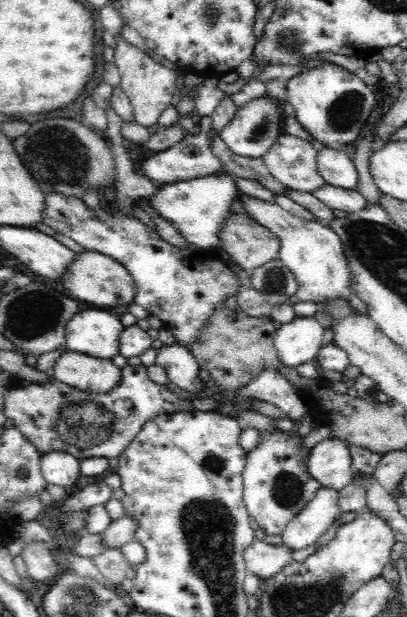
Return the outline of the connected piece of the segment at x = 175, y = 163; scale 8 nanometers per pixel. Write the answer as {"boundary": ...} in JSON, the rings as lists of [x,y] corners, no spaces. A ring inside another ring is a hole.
{"boundary":[[[202,117],[198,134],[185,136],[172,148],[146,156],[145,162],[140,166],[139,173],[153,182],[160,182],[162,186],[172,182],[189,181],[193,178],[221,175],[222,173],[230,175],[225,172],[224,163],[210,149],[208,136],[212,131],[210,117]]]}

